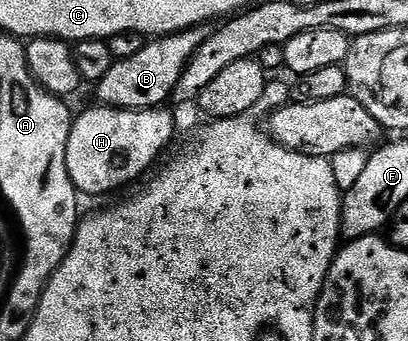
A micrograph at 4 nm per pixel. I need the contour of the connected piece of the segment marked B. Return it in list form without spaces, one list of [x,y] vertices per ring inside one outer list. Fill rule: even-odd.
[[[209,25],[193,26],[184,32],[165,34],[162,38],[147,41],[147,46],[140,47],[127,58],[119,57],[112,68],[108,68],[108,76],[96,83],[97,101],[121,110],[153,110],[166,104],[166,101],[169,103],[176,84],[180,84],[180,76],[184,76],[184,68],[211,32]]]

